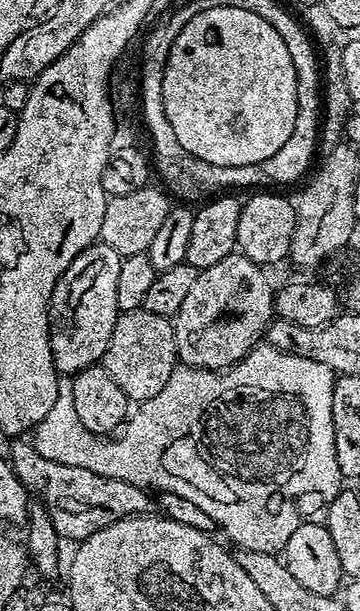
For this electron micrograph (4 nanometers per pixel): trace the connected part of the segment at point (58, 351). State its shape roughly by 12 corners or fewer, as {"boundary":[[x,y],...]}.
{"boundary":[[98,241],[51,297],[63,376],[102,363],[121,313],[123,258]]}

